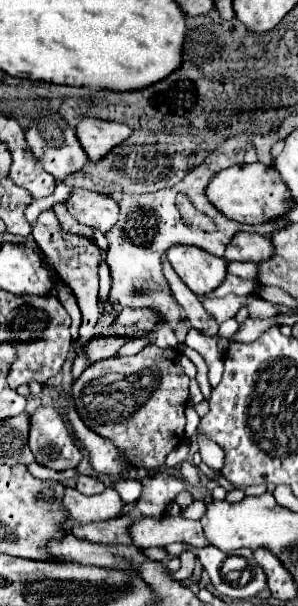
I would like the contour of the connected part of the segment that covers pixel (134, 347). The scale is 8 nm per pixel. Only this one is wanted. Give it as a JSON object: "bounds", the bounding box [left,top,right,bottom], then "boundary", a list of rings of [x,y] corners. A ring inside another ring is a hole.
{"bounds":[118,338,150,356],"boundary":[[[136,338],[118,350],[118,356],[130,356],[140,352],[150,342],[145,338]]]}

